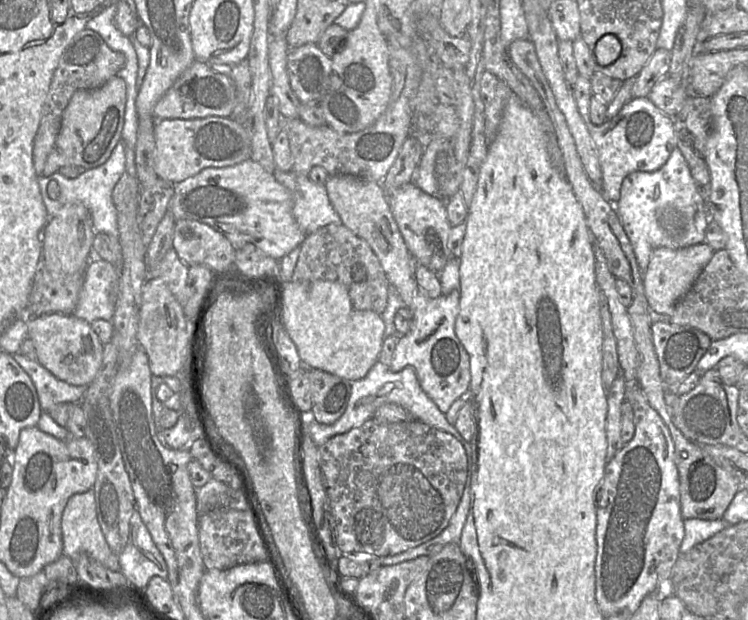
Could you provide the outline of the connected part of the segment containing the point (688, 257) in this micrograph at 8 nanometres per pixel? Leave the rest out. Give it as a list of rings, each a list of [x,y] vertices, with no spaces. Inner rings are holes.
[[[705,242],[681,249],[667,247],[655,249],[650,256],[649,265],[643,273],[644,292],[649,308],[668,318],[676,303],[691,289],[714,252]]]

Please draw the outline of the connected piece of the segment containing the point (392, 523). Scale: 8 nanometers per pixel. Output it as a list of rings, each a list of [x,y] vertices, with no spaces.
[[[374,419],[330,438],[318,447],[336,545],[341,553],[388,557],[438,536],[460,503],[468,476],[462,444],[451,434],[417,420],[382,424]]]

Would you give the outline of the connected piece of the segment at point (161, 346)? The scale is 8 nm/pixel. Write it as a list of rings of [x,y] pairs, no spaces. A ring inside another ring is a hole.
[[[148,277],[142,287],[137,342],[147,355],[152,376],[177,376],[187,371],[192,322],[183,312],[166,283],[157,277]]]

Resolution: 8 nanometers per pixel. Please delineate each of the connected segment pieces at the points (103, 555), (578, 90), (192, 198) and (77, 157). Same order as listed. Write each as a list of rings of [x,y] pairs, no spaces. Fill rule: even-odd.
[[[92,489],[69,498],[62,514],[61,529],[63,555],[71,559],[76,559],[79,555],[88,555],[109,570],[120,570],[119,556],[111,551],[99,525]]]
[[[578,75],[573,86],[578,111],[594,141],[602,171],[600,190],[604,197],[616,204],[620,199],[622,182],[633,172],[654,172],[668,160],[676,146],[674,118],[662,113],[648,97],[632,98],[612,119],[595,125],[590,119],[591,80]]]
[[[252,159],[226,167],[208,167],[175,184],[168,210],[175,220],[196,220],[221,232],[236,249],[253,244],[267,256],[281,260],[299,247],[306,234],[292,213],[292,194]]]
[[[118,76],[92,90],[77,90],[63,111],[60,129],[49,153],[42,176],[48,177],[65,166],[80,166],[84,170],[104,164],[121,140],[126,104],[126,84]]]

